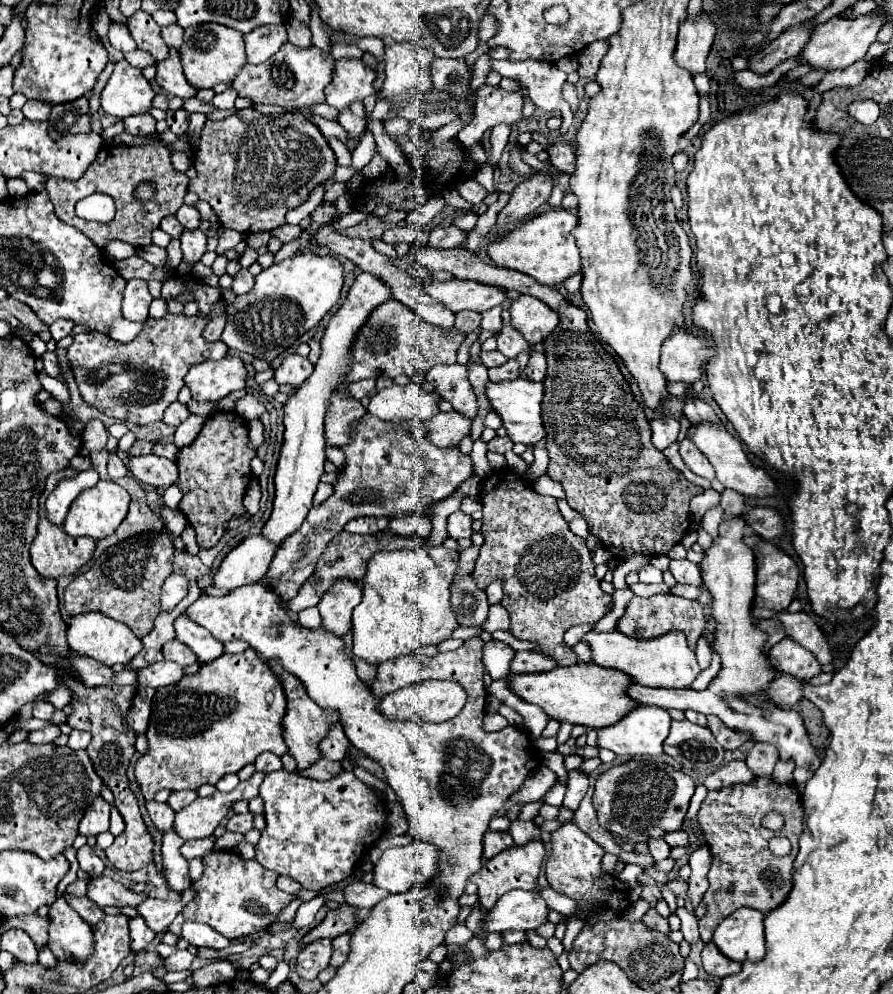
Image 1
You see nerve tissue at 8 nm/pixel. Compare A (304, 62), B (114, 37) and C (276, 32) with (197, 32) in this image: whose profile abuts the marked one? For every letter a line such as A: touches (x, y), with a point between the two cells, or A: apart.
A: touches (238, 72)
B: apart
C: touches (244, 48)

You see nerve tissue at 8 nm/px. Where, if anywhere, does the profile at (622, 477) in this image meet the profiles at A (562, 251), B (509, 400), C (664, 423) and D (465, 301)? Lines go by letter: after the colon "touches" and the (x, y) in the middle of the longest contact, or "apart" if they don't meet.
A: touches (526, 275)
B: touches (541, 412)
C: touches (650, 438)
D: touches (482, 283)

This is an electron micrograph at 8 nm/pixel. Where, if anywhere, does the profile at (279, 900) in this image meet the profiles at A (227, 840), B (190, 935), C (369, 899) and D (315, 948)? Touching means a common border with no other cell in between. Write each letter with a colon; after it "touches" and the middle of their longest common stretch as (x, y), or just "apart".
A: touches (223, 850)
B: touches (210, 926)
C: apart
D: apart

